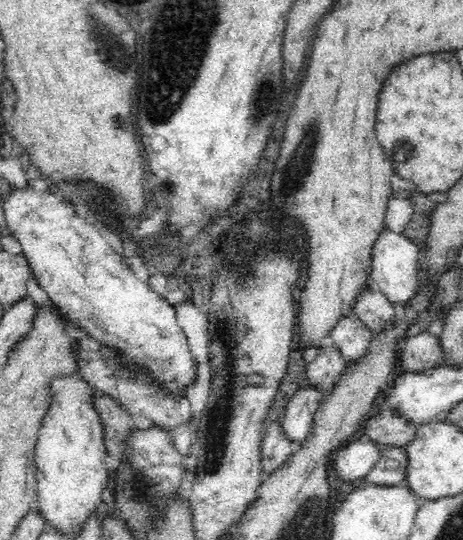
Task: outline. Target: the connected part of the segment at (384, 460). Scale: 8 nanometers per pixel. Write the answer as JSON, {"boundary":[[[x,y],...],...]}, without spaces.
{"boundary":[[[387,444],[366,479],[371,484],[398,484],[406,479],[407,467],[406,446]]]}

